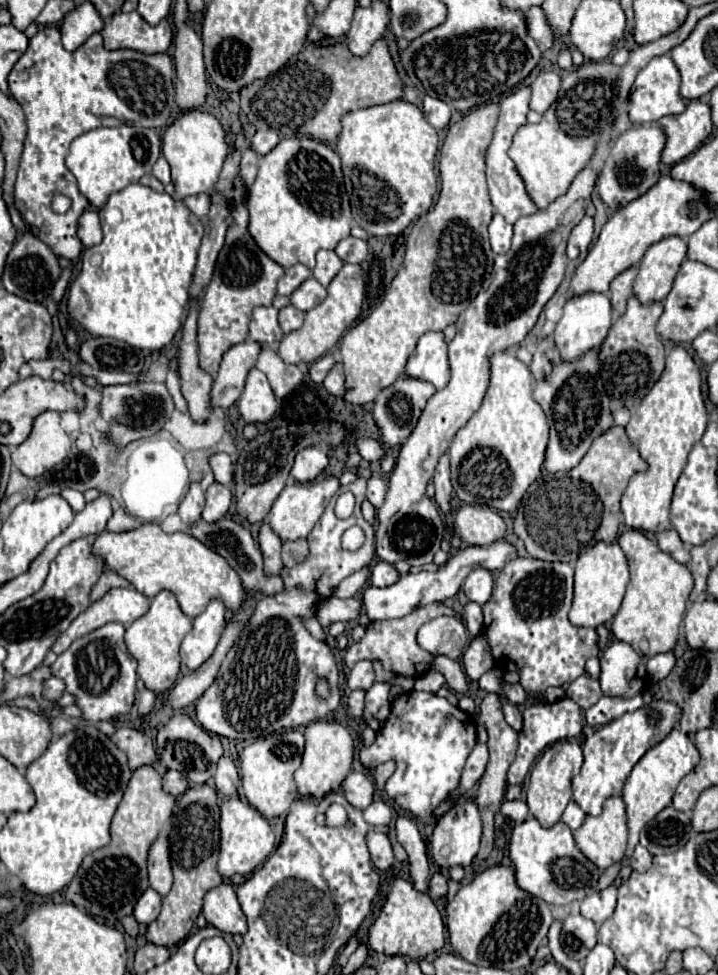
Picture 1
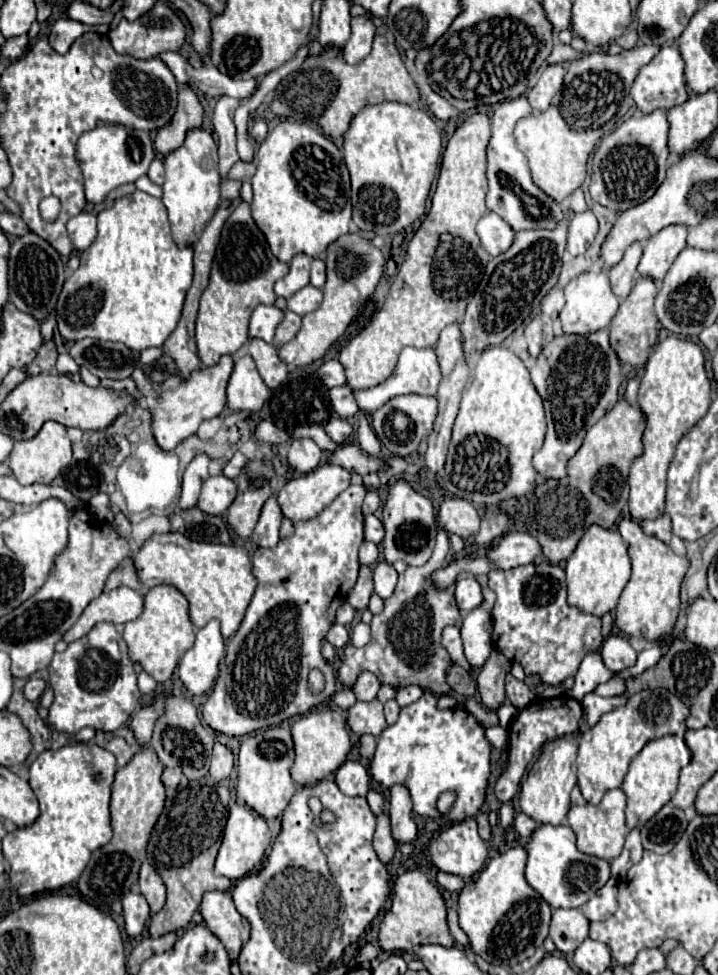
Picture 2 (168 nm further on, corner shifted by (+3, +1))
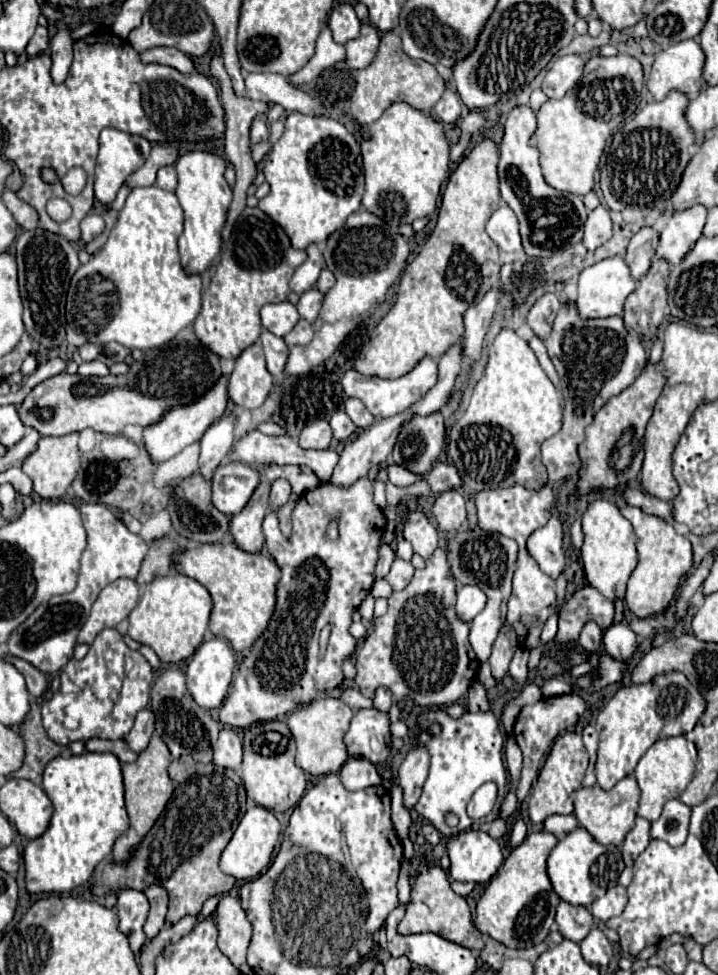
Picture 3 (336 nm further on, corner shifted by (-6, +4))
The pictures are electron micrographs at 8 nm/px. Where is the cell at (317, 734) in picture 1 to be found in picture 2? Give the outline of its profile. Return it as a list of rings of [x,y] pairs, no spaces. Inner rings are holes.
[[[322,709],[320,713],[306,713],[298,717],[292,725],[292,741],[296,759],[292,765],[292,779],[300,785],[314,785],[330,775],[336,773],[336,769],[346,761],[346,755],[350,753],[350,733],[346,729],[346,719],[340,711]]]

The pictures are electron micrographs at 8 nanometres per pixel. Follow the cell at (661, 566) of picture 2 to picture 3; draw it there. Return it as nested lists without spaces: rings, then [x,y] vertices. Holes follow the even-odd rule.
[[[627,506],[621,510],[621,514],[633,524],[637,534],[637,552],[639,552],[639,564],[633,570],[629,582],[627,582],[627,594],[625,594],[625,606],[637,616],[637,618],[649,618],[655,614],[661,614],[669,608],[677,594],[677,586],[681,584],[681,578],[693,568],[693,550],[691,542],[685,536],[679,536],[671,524],[665,520],[645,514],[641,508]]]

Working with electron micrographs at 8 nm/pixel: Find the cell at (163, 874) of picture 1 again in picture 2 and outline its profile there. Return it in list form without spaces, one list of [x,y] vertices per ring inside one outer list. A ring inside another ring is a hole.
[[[142,863],[140,867],[138,885],[140,885],[140,893],[146,897],[150,905],[150,915],[156,915],[164,907],[166,889],[164,889],[164,883],[160,881],[160,875],[148,863]]]

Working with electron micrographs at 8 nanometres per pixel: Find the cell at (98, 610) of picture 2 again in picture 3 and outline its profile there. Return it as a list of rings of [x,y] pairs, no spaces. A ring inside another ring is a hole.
[[[121,578],[105,586],[93,604],[91,616],[83,624],[77,642],[91,644],[95,634],[99,634],[103,628],[113,628],[119,622],[123,622],[137,606],[137,602],[139,602],[139,588],[135,580]]]

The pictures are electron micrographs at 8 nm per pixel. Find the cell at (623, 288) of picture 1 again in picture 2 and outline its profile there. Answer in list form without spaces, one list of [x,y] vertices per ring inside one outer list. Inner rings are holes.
[[[636,241],[636,243],[632,243],[632,245],[626,249],[624,257],[608,271],[608,273],[610,273],[612,291],[614,291],[620,299],[628,297],[628,293],[632,291],[632,285],[634,285],[634,281],[636,281],[636,277],[638,277],[636,267],[638,267],[640,257],[642,257],[642,243]]]

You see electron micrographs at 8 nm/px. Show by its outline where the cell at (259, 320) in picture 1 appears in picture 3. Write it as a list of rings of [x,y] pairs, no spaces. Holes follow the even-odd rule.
[[[289,302],[265,304],[261,308],[261,324],[265,330],[273,332],[275,336],[285,336],[287,332],[291,332],[297,320],[299,320],[299,312]]]

